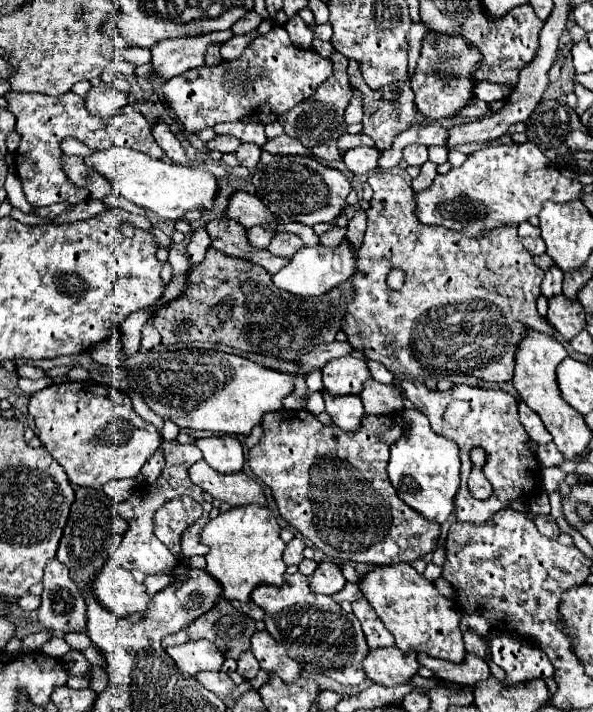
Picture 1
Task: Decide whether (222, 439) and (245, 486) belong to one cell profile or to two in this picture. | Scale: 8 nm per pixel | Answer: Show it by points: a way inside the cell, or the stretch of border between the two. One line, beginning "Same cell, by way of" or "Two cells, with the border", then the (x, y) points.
Two cells, with the border (203, 459), (207, 462), (207, 465), (211, 466), (211, 469), (216, 470), (216, 472), (220, 474), (235, 474), (242, 471)

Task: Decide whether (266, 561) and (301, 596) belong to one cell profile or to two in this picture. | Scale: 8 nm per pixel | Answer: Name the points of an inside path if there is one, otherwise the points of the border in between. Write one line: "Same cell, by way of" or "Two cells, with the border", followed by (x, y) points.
Two cells, with the border (250, 599), (250, 594), (256, 586), (262, 584), (281, 586), (284, 583), (285, 574)

